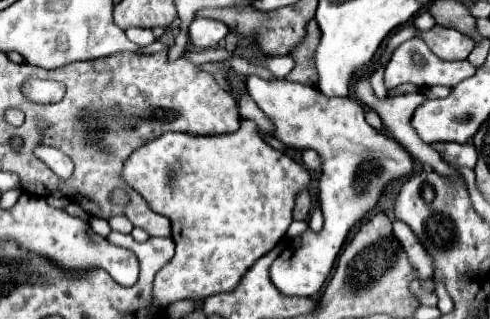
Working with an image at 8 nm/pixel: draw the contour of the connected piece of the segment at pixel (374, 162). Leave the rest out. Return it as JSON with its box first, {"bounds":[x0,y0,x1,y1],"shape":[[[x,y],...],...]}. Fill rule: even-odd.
{"bounds":[246,75,414,297],"shape":[[[256,75],[248,77],[246,89],[276,125],[276,139],[289,148],[314,149],[322,159],[320,205],[326,211],[324,227],[318,233],[306,229],[296,239],[290,239],[270,267],[270,281],[282,295],[316,297],[352,227],[376,207],[390,181],[414,173],[414,159],[396,139],[370,127],[364,119],[362,105],[350,97],[330,99],[302,83],[290,83],[286,79],[264,81]]]}

